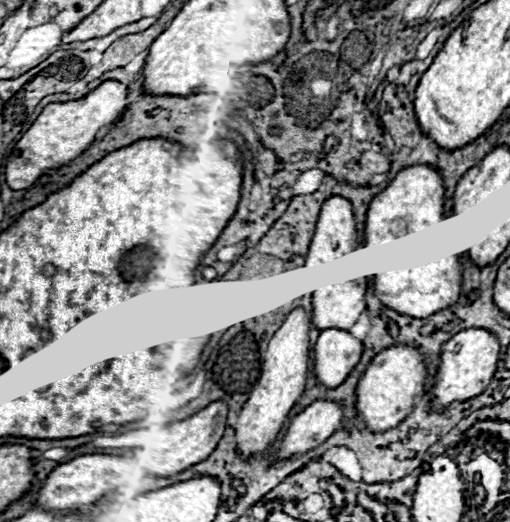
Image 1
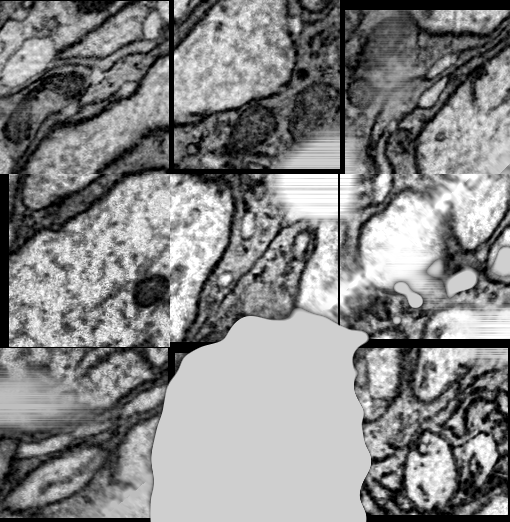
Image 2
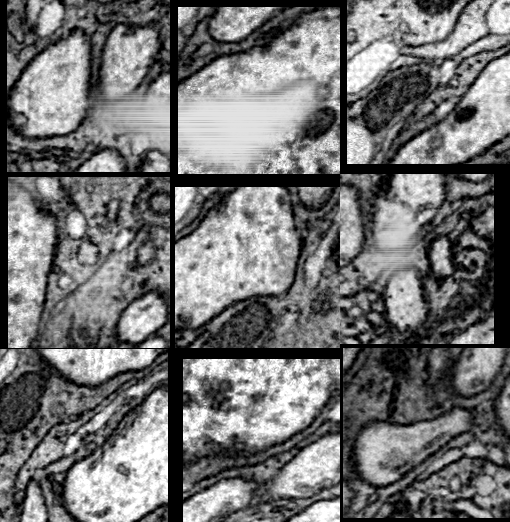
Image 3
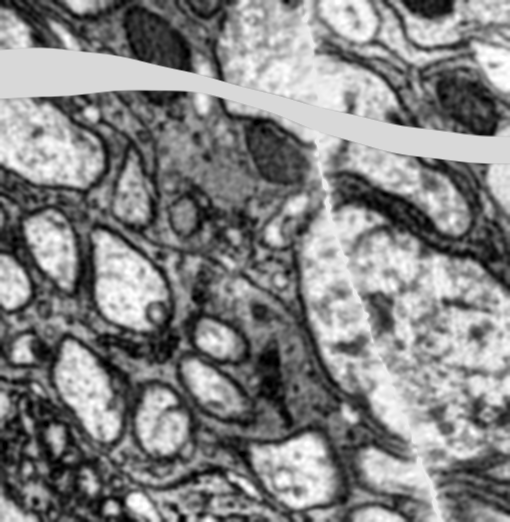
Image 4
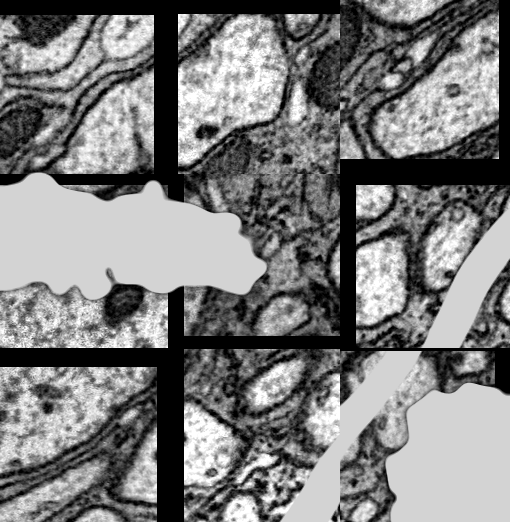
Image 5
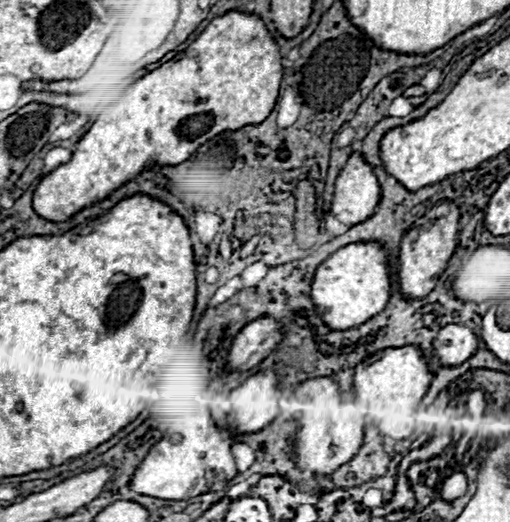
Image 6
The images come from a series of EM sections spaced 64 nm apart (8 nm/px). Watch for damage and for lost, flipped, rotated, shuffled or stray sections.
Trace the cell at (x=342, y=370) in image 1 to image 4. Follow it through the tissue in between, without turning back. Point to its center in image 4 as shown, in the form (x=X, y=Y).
(x=218, y=397)

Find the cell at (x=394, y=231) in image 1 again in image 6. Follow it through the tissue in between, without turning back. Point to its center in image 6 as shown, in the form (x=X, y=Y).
(x=353, y=285)

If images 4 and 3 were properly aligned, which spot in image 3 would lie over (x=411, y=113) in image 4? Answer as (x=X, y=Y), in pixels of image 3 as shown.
(x=449, y=111)

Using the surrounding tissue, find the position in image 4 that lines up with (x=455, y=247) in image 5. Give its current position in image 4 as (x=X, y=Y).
(x=53, y=254)

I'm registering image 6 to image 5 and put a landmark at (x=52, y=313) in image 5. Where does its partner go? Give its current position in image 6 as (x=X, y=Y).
(x=53, y=307)

